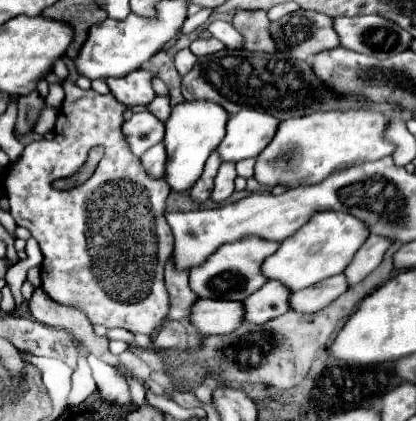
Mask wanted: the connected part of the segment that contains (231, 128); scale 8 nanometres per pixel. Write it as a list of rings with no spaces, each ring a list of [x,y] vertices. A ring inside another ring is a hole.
[[[242,110],[228,118],[226,136],[216,148],[222,162],[240,162],[258,156],[274,138],[278,120],[266,112]]]

